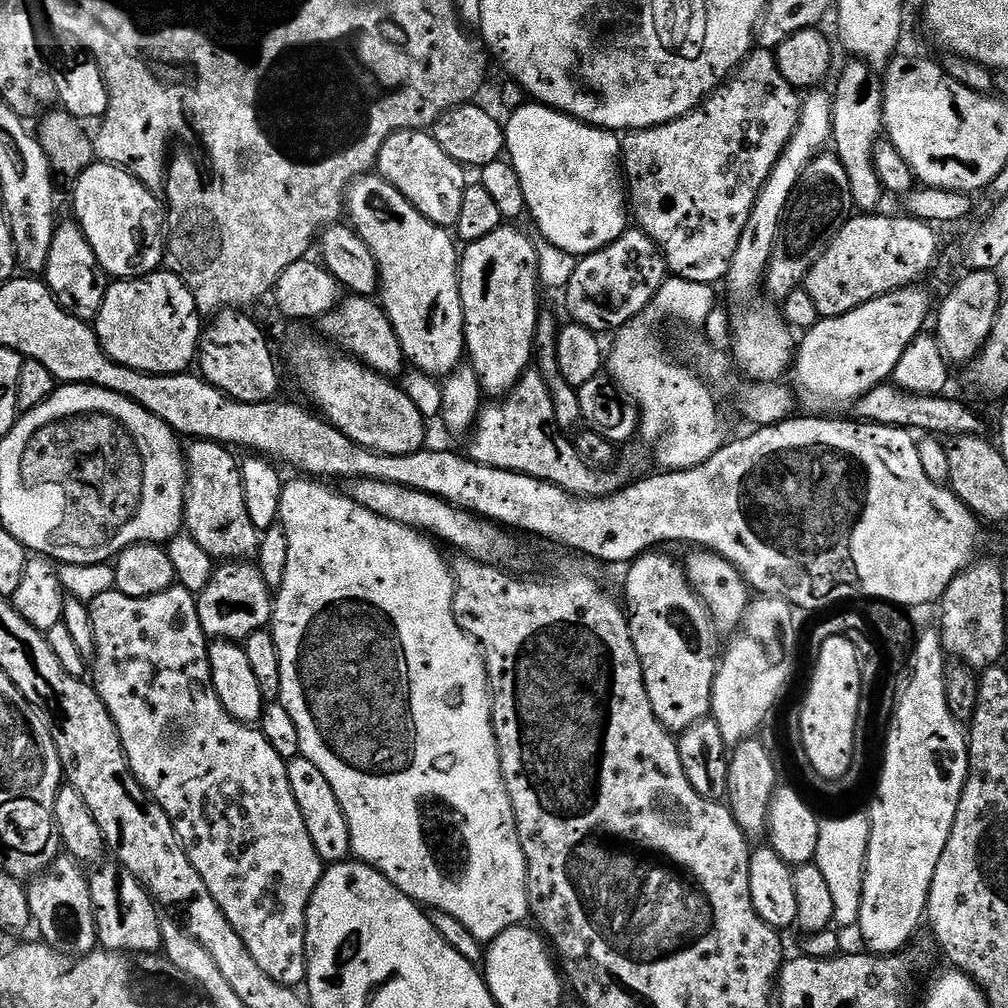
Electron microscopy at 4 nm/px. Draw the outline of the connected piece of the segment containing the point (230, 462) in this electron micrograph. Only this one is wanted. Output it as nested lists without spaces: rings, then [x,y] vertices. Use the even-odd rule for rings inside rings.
[[[196,440],[189,443],[186,448],[186,491],[184,493],[184,523],[186,525],[187,535],[194,538],[194,542],[198,542],[198,546],[202,546],[202,550],[206,550],[206,554],[212,556],[216,562],[244,562],[249,558],[257,555],[261,533],[254,526],[254,522],[250,522],[250,514],[246,512],[246,498],[244,497],[244,487],[242,486],[242,474],[240,473],[240,464],[231,456],[229,449],[225,445],[218,444],[214,440]]]

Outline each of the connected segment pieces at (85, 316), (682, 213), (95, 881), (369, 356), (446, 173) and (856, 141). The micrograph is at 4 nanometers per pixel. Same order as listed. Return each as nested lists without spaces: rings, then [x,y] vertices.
[[[61,219],[52,236],[50,258],[46,269],[46,283],[53,298],[74,318],[85,322],[95,321],[102,310],[102,302],[108,293],[110,277],[102,270],[86,234],[75,219]]]
[[[756,50],[736,69],[734,75],[719,90],[712,93],[704,103],[695,108],[688,116],[671,120],[669,124],[659,124],[656,128],[643,128],[641,132],[630,132],[622,140],[622,176],[626,181],[626,196],[630,201],[630,212],[638,223],[639,231],[659,244],[664,260],[668,263],[669,273],[673,277],[702,282],[703,284],[719,285],[727,277],[730,262],[734,262],[734,254],[738,250],[738,242],[742,238],[742,230],[746,230],[746,222],[750,222],[750,214],[760,197],[760,191],[770,178],[778,158],[786,150],[790,138],[796,132],[800,121],[802,96],[792,84],[782,78],[782,70],[778,70],[775,51]]]
[[[115,862],[103,864],[99,865],[101,868],[96,873],[91,873],[88,882],[94,914],[96,915],[96,938],[99,947],[110,952],[122,952],[125,954],[159,953],[162,948],[160,938],[162,916],[161,913],[156,913],[157,905],[154,903],[153,897],[138,882],[138,878],[134,878],[134,874],[130,874],[130,870],[126,870],[121,864]]]
[[[349,295],[335,312],[328,313],[319,321],[318,327],[337,349],[343,350],[380,375],[396,378],[396,375],[399,377],[405,371],[406,361],[402,346],[398,342],[398,334],[394,332],[394,326],[383,307],[375,299]]]
[[[415,128],[395,132],[382,146],[380,157],[376,160],[376,168],[380,179],[394,186],[394,190],[398,190],[398,194],[402,194],[402,198],[406,198],[410,206],[418,210],[418,214],[422,214],[430,222],[437,224],[439,228],[455,229],[458,216],[462,214],[462,200],[470,180],[469,177],[464,177],[466,175],[464,165],[454,162],[454,158],[450,158],[450,154],[446,154],[446,150],[438,146],[436,137],[431,131]]]
[[[855,58],[840,72],[840,81],[834,87],[832,102],[832,140],[835,155],[840,157],[846,174],[852,183],[852,202],[861,213],[872,214],[879,209],[886,188],[880,185],[872,151],[876,139],[882,136],[884,126],[884,82],[877,69]]]

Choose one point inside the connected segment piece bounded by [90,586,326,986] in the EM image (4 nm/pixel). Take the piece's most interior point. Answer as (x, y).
(227, 793)

